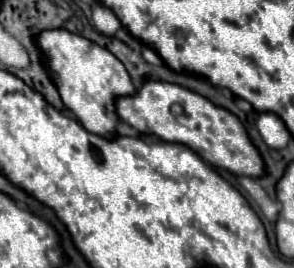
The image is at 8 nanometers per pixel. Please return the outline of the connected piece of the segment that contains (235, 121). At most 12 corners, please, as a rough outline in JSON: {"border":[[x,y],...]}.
{"border":[[145,80],[117,116],[217,168],[263,160],[239,118],[193,90]]}

